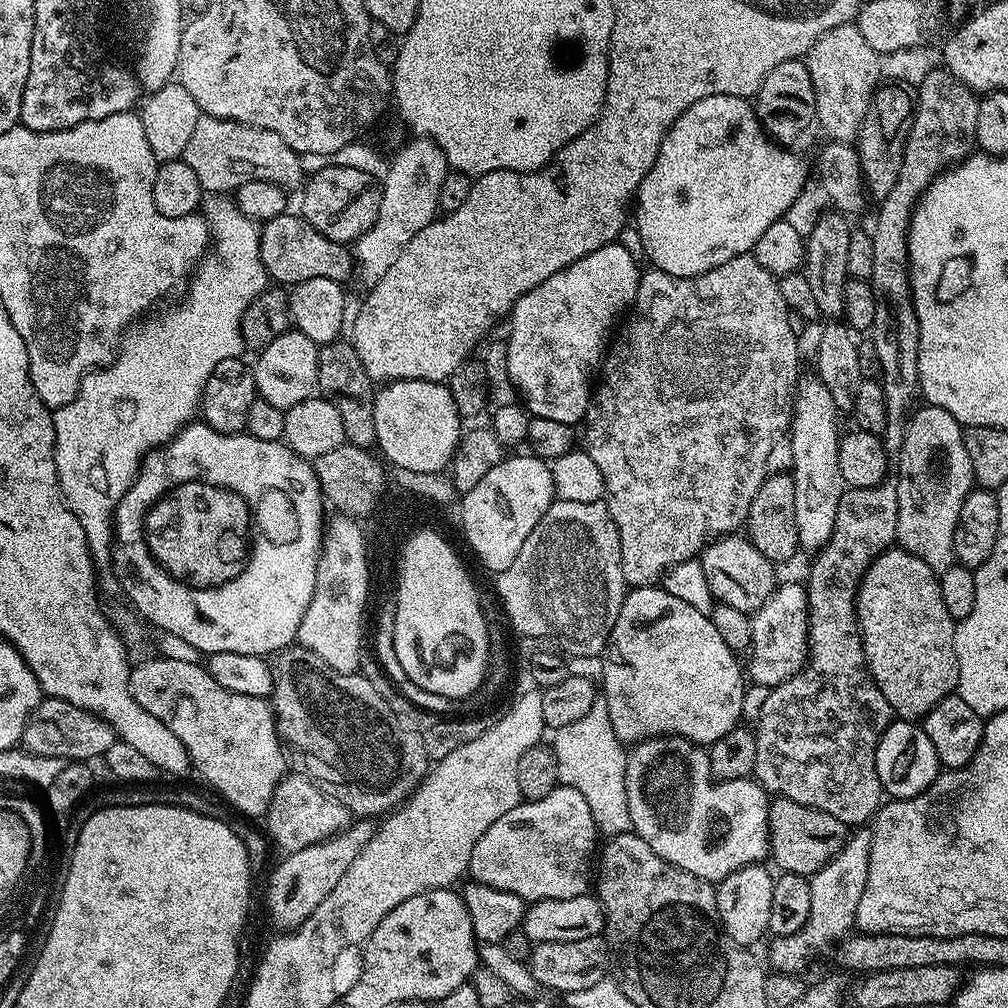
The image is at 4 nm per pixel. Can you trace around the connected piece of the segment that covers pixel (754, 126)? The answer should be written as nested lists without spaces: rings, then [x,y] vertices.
[[[707,96],[694,102],[694,106],[690,106],[690,110],[686,110],[678,117],[672,129],[666,134],[666,138],[658,150],[658,158],[654,162],[654,166],[640,183],[640,189],[636,191],[634,227],[641,234],[645,257],[649,261],[652,259],[651,267],[671,276],[697,276],[714,270],[714,266],[722,266],[722,262],[730,262],[730,258],[749,255],[752,247],[758,242],[758,238],[762,238],[762,234],[766,233],[767,228],[776,220],[781,219],[786,213],[784,211],[799,198],[800,191],[804,188],[804,179],[810,176],[809,165],[807,168],[794,153],[788,151],[792,150],[769,139],[761,125],[759,116],[756,115],[755,107],[745,97]]]

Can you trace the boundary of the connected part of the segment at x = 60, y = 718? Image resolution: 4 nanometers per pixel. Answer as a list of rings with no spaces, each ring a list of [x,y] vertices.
[[[45,697],[41,699],[39,706],[33,709],[32,719],[22,730],[20,744],[23,751],[30,755],[45,755],[49,758],[58,758],[65,762],[92,762],[92,759],[103,757],[106,750],[110,750],[112,744],[117,743],[116,731],[99,716],[92,712],[84,711],[64,699]]]

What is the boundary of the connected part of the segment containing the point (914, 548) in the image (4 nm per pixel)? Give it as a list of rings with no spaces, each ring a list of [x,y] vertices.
[[[928,404],[924,408],[917,407],[911,413],[904,429],[902,450],[898,454],[900,460],[900,477],[894,480],[898,494],[898,522],[896,523],[896,540],[899,547],[910,554],[922,558],[926,566],[939,574],[957,563],[954,550],[954,530],[958,526],[958,514],[962,510],[962,502],[966,502],[969,492],[973,491],[974,481],[970,454],[966,454],[964,445],[964,428],[946,410]]]

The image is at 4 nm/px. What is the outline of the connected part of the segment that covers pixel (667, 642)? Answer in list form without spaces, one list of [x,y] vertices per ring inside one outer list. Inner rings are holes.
[[[652,586],[647,588],[632,588],[625,595],[624,601],[622,602],[622,610],[614,622],[612,633],[608,636],[608,646],[602,653],[602,659],[604,661],[602,692],[606,706],[609,708],[610,722],[613,724],[614,734],[628,746],[642,740],[648,740],[652,736],[667,736],[669,734],[683,736],[685,740],[692,741],[693,745],[696,746],[710,746],[716,740],[722,739],[731,728],[735,728],[735,726],[741,723],[742,702],[744,698],[743,695],[738,694],[738,690],[743,689],[746,684],[746,676],[742,671],[741,661],[739,664],[736,661],[739,660],[737,653],[732,652],[730,646],[726,646],[726,642],[722,642],[722,636],[718,634],[711,615],[699,612],[693,608],[688,608],[686,602],[682,602],[678,598],[672,598],[669,592],[663,590],[657,590],[655,592],[656,590]]]

